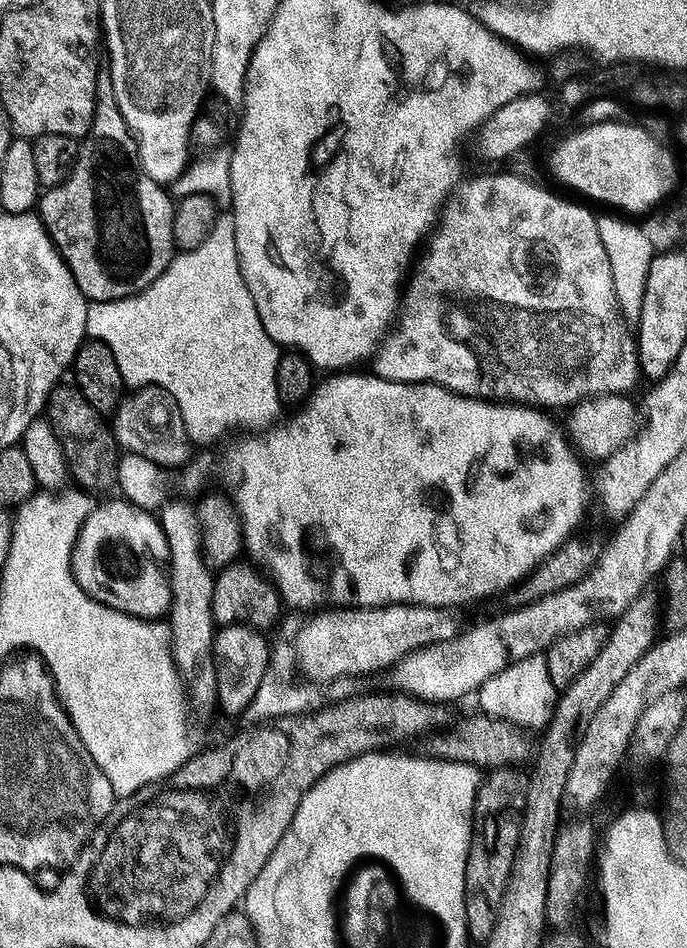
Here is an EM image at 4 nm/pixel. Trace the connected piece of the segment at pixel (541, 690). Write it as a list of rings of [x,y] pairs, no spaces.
[[[543,655],[527,656],[494,674],[478,690],[481,713],[508,720],[525,730],[543,730],[548,727],[552,712],[556,708],[558,689],[550,678],[547,659]]]

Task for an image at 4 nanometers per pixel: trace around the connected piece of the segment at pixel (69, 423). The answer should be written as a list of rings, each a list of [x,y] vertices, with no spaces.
[[[64,382],[52,389],[46,405],[46,419],[62,446],[71,479],[77,480],[83,491],[97,494],[117,487],[122,472],[122,452],[116,445],[109,421],[83,397],[77,387]]]

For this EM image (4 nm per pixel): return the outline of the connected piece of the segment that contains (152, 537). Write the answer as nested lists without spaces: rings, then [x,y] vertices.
[[[123,498],[117,500],[108,500],[105,504],[97,503],[93,507],[90,515],[82,522],[80,533],[76,539],[76,544],[72,548],[72,573],[78,582],[78,586],[82,586],[82,590],[86,590],[86,594],[90,598],[94,598],[98,602],[102,602],[106,606],[110,606],[119,612],[125,612],[131,616],[136,616],[140,620],[159,620],[169,611],[171,606],[171,582],[169,580],[169,569],[166,565],[169,563],[168,546],[166,534],[163,533],[163,526],[159,519],[149,509],[140,508],[136,504],[129,504]]]

